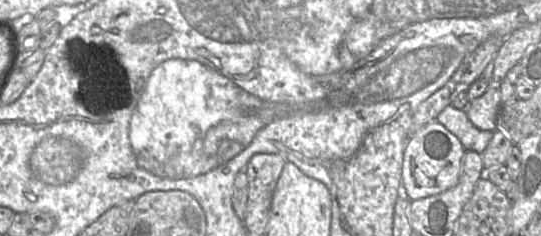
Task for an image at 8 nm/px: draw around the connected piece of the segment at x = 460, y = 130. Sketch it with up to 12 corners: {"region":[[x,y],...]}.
{"region":[[447,106],[436,120],[466,151],[483,154],[494,132],[479,130],[466,112]]}

